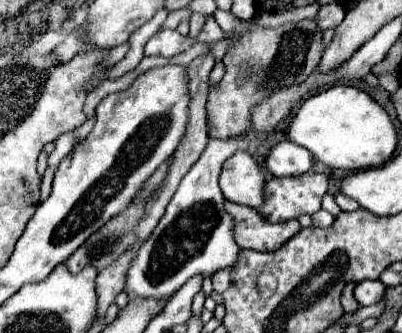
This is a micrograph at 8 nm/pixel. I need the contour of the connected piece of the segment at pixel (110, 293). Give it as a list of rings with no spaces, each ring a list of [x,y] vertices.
[[[138,246],[130,250],[130,254],[122,254],[114,266],[108,266],[108,270],[102,270],[96,278],[96,290],[98,290],[98,316],[106,314],[106,308],[114,302],[122,286],[126,286],[126,270],[130,268],[130,262],[134,260],[134,254],[138,252]]]

